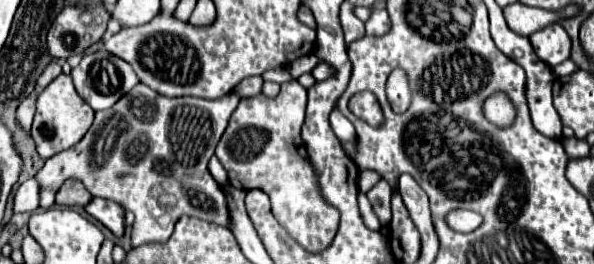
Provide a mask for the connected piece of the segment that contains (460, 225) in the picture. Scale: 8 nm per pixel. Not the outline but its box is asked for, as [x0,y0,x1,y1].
[446,209,482,233]

